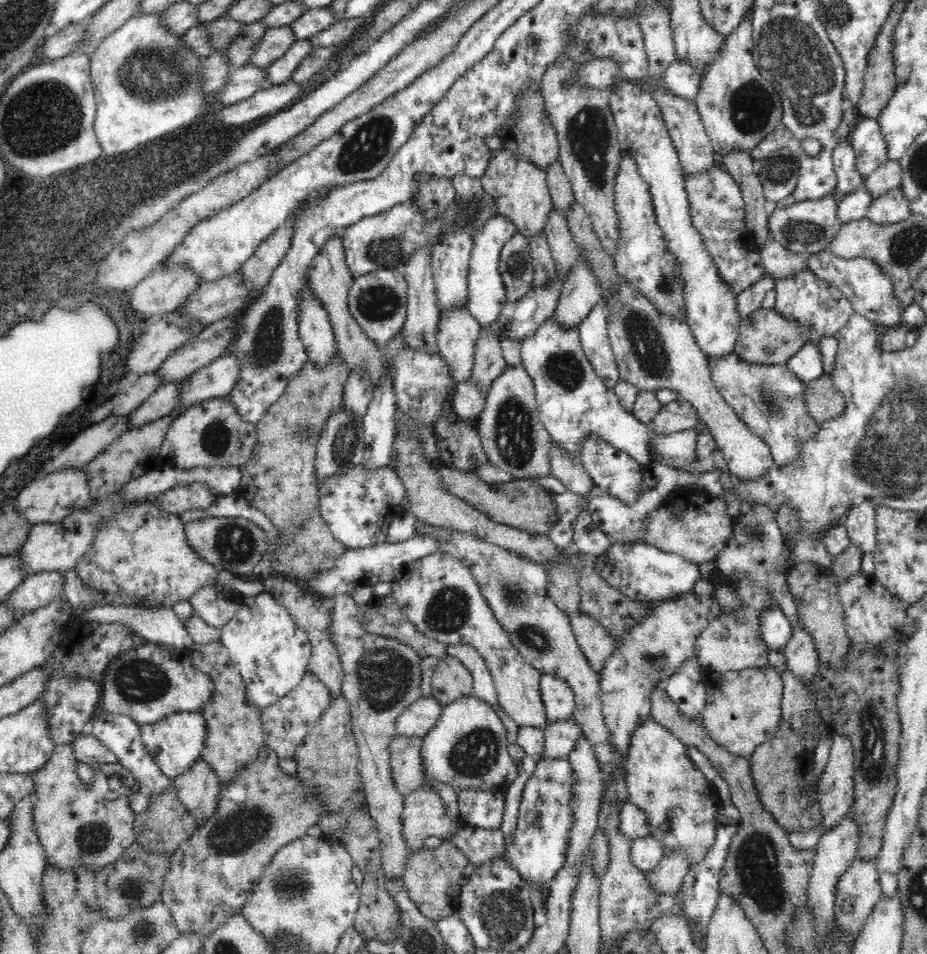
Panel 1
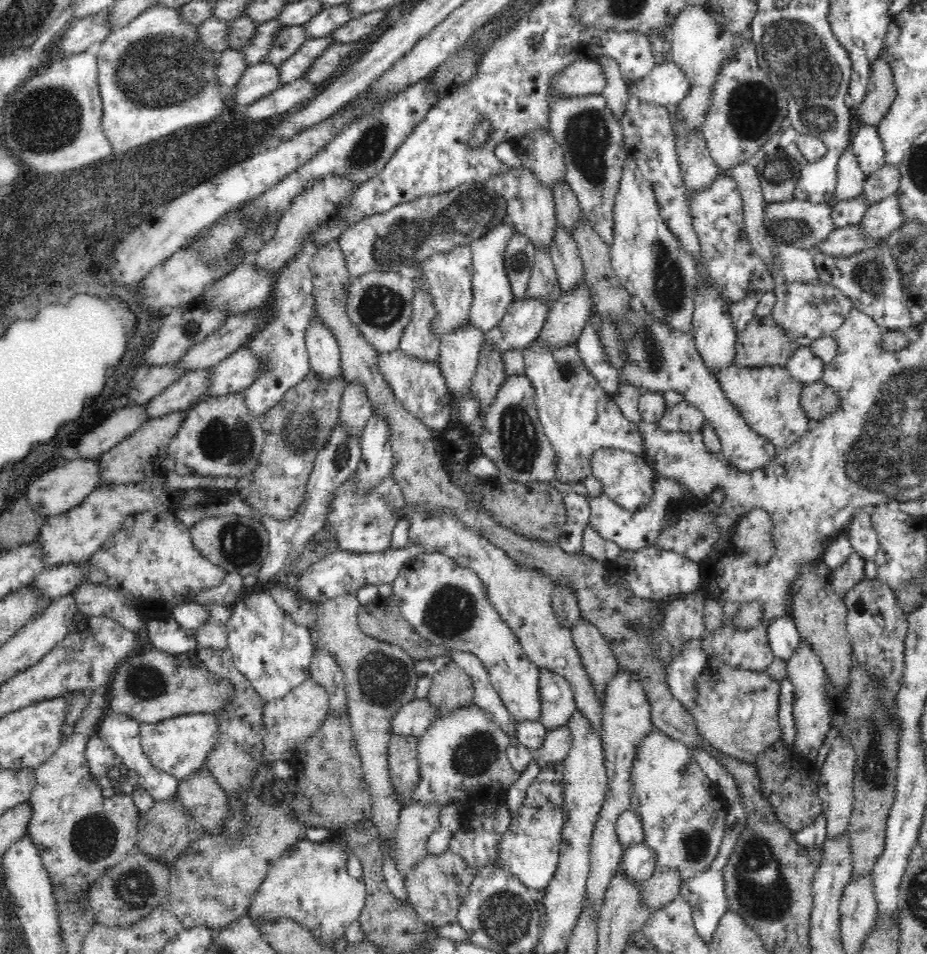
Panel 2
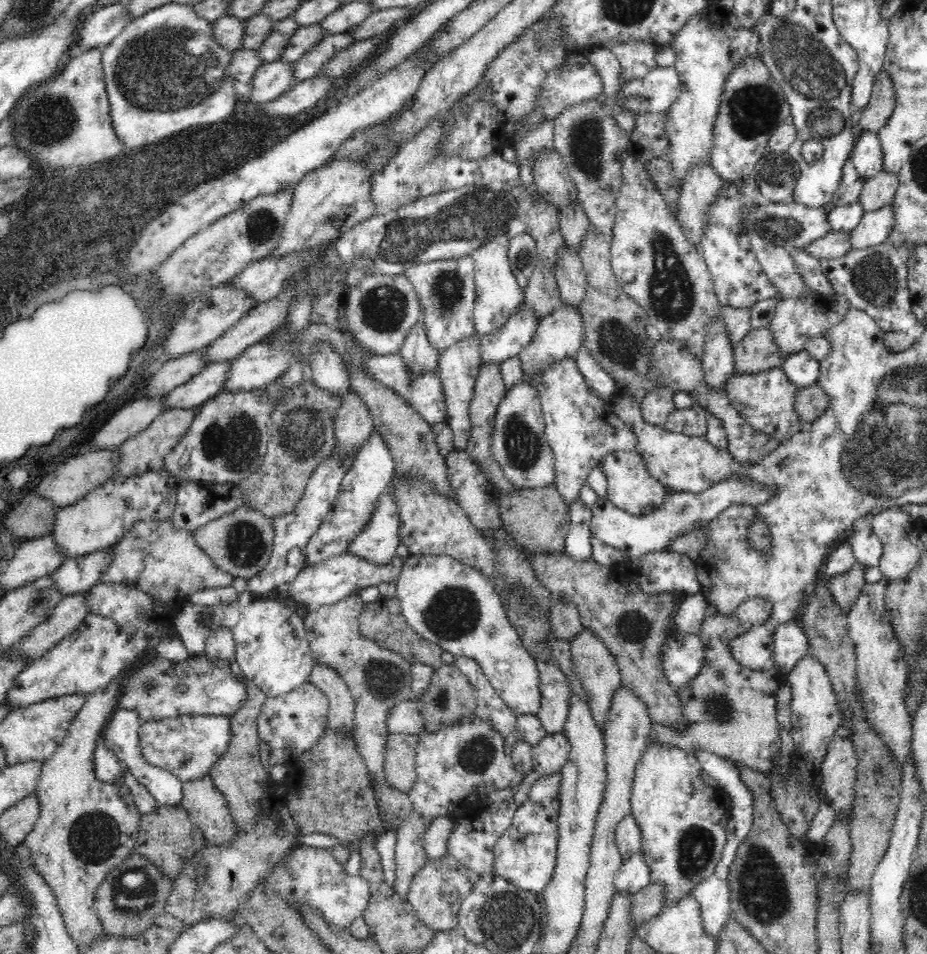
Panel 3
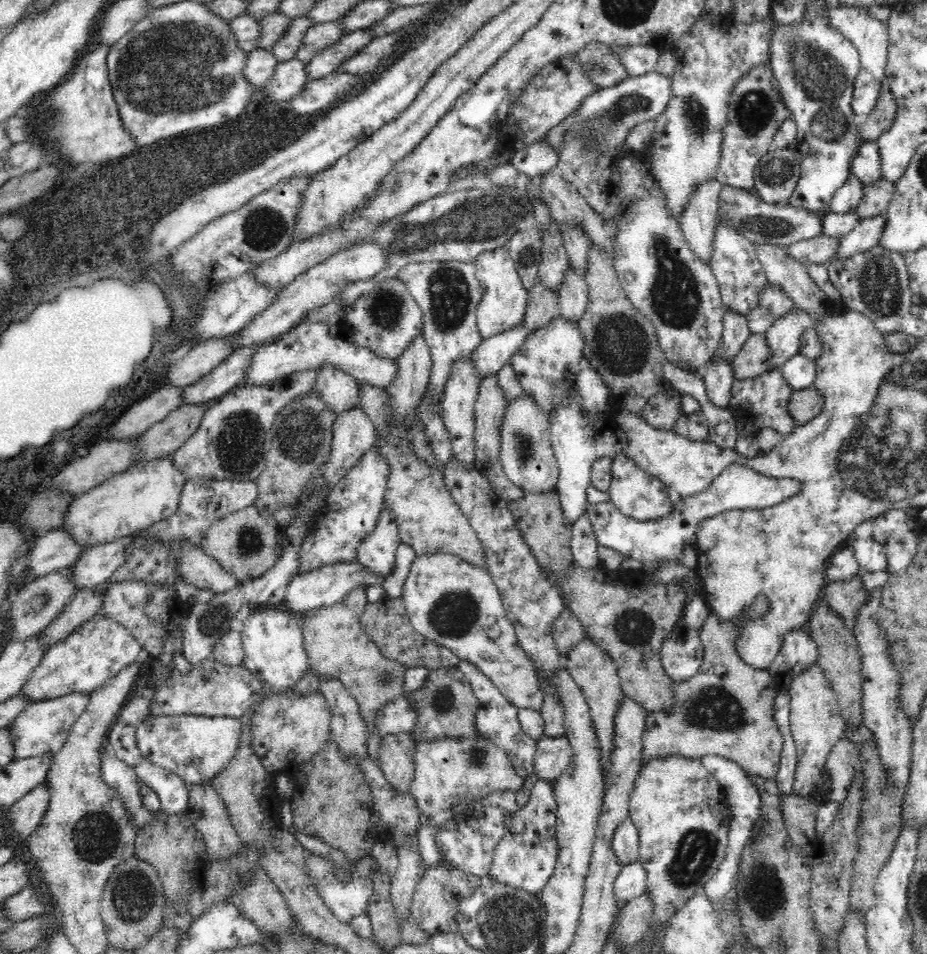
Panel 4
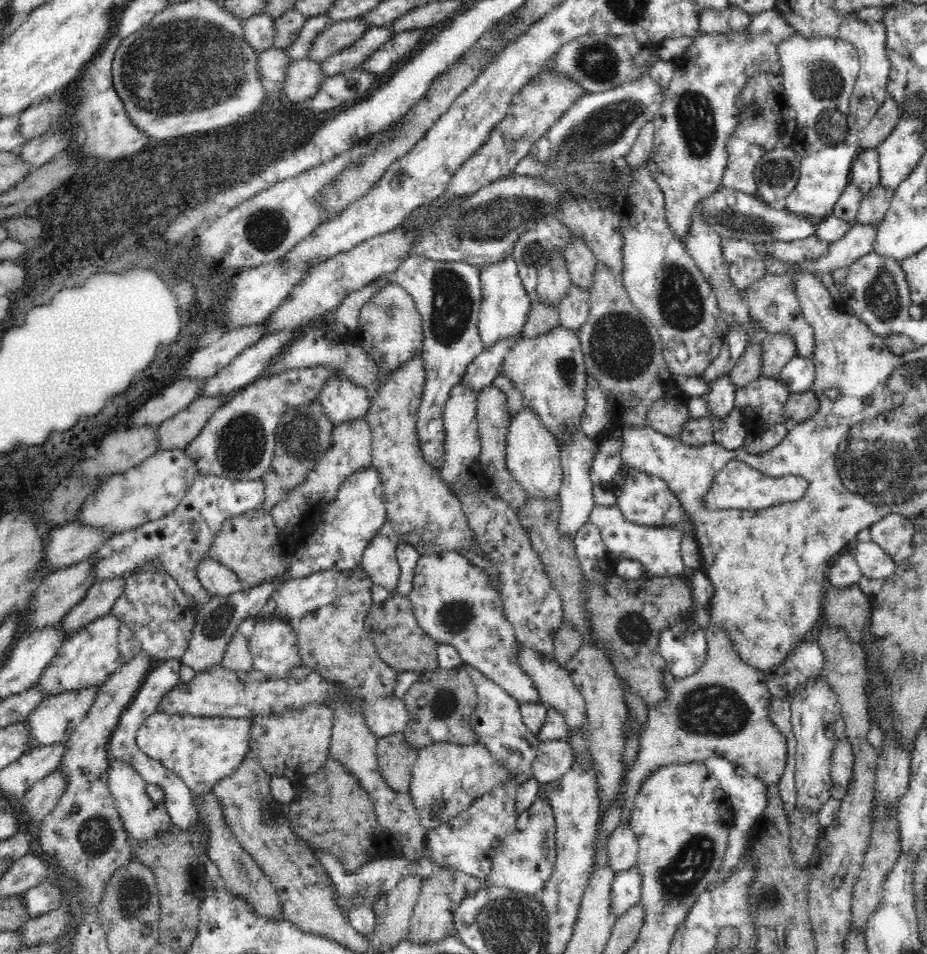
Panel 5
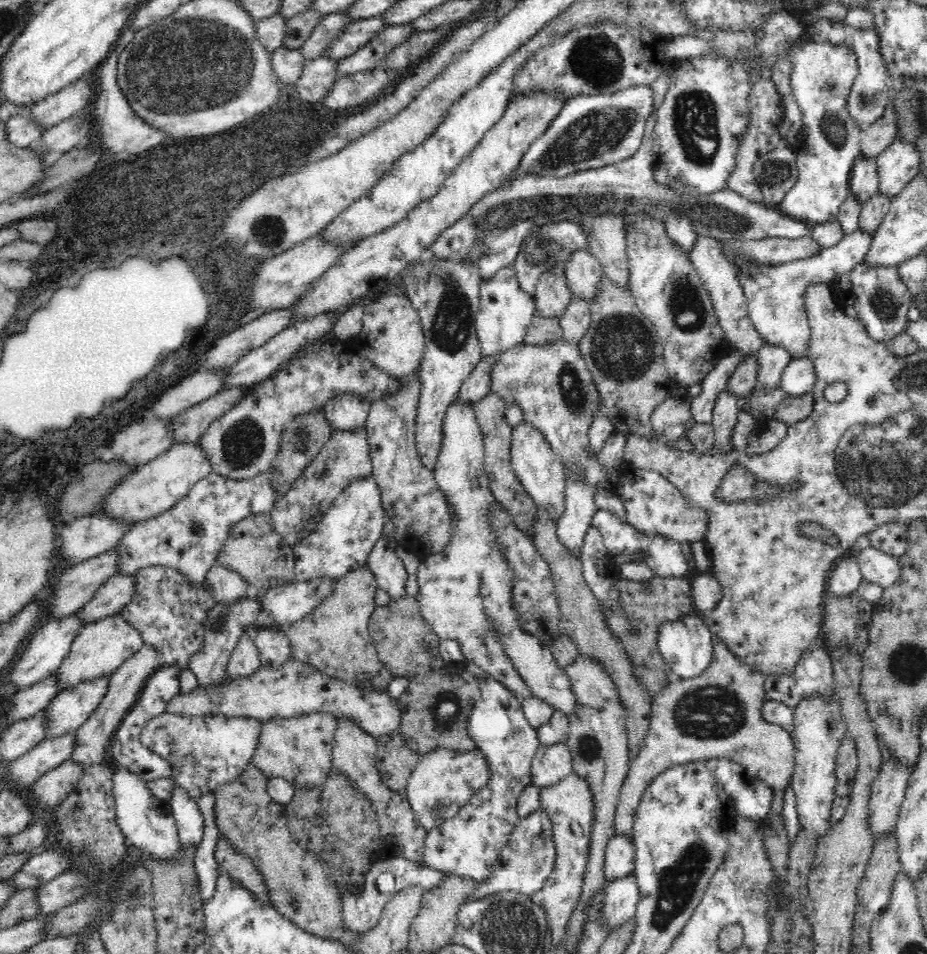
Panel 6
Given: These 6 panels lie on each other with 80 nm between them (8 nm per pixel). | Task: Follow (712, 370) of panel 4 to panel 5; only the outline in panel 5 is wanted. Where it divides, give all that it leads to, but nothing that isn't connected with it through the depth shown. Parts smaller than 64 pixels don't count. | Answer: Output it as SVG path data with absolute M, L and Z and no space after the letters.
M721 374L709 384L708 406L717 420L724 422L735 409L736 389L730 381L729 374Z

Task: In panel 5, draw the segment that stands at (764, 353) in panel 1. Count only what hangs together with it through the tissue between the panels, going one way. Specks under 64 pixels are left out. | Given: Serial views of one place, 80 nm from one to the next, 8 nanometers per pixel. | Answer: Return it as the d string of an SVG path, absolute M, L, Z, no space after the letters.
M750 341L736 366L729 372L730 381L736 388L742 388L749 382L761 378L762 343Z

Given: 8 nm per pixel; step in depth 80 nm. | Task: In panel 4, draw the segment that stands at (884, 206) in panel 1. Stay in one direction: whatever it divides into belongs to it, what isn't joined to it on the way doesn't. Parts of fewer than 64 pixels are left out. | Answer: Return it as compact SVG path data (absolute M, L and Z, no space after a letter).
M882 212L872 218L859 220L858 225L848 234L840 238L840 248L836 258L843 261L845 258L853 257L856 253L866 252L878 246L882 232L887 224L887 214Z

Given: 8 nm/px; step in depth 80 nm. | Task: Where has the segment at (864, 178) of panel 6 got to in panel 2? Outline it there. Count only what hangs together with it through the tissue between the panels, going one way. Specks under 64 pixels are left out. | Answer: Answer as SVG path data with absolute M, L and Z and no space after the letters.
M860 124L855 136L851 138L850 145L861 171L867 177L886 164L884 143L876 125Z

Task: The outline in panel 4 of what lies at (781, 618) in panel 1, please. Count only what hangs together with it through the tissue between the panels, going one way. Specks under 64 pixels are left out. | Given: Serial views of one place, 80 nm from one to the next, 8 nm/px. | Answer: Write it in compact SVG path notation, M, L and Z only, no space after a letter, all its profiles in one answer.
M792 629L785 634L780 652L768 672L778 692L790 690L794 675L818 660L817 644L804 629Z

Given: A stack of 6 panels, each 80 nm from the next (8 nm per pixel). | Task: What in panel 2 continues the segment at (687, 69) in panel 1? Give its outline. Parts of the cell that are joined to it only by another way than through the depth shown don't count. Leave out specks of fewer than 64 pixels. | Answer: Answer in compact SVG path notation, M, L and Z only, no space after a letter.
M670 60L656 66L650 74L632 81L628 88L641 101L668 108L676 107L688 96L690 81L680 66Z

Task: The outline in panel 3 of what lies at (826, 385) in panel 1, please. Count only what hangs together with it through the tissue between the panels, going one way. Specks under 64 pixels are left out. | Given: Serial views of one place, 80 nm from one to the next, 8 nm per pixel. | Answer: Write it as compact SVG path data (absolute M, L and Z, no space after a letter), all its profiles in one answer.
M818 383L799 389L796 398L795 410L799 415L801 425L804 427L814 423L829 408L828 394L822 390Z

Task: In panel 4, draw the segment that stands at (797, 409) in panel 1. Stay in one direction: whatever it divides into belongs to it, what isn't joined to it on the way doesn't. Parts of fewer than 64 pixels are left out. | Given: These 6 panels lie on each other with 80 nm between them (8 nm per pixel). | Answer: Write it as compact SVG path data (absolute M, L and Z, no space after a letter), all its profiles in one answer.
M774 367L754 378L735 379L731 388L730 410L750 420L756 428L778 431L784 439L797 428L789 412L792 393L792 387L785 381L780 367Z

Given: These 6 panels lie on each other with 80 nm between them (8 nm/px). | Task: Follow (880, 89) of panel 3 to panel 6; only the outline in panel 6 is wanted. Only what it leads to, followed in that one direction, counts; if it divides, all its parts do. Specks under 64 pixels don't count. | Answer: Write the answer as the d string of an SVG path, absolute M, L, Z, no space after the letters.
M890 100L879 120L872 123L861 134L862 157L868 159L876 158L894 140L897 133L896 107L894 107L893 100Z

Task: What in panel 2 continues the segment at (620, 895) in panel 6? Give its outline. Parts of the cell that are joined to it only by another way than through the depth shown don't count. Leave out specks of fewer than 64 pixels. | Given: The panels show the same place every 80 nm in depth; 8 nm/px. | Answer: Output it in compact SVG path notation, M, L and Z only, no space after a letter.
M641 842L624 850L619 870L624 871L629 880L634 880L641 886L648 878L652 878L651 874L656 867L656 853Z

